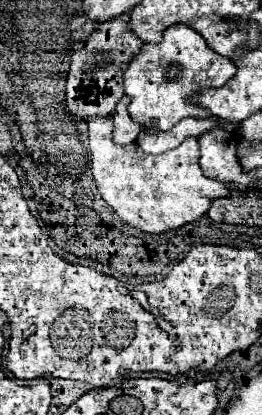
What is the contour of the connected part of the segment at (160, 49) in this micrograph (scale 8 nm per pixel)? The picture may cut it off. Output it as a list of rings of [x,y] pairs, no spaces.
[[[185,24],[169,26],[163,32],[159,44],[145,44],[135,58],[131,58],[125,74],[125,94],[131,98],[129,114],[143,128],[171,130],[181,118],[197,116],[207,118],[209,110],[203,110],[195,104],[189,104],[185,98],[191,92],[203,88],[219,88],[235,76],[235,64],[231,58],[225,58],[213,52],[201,34]]]

